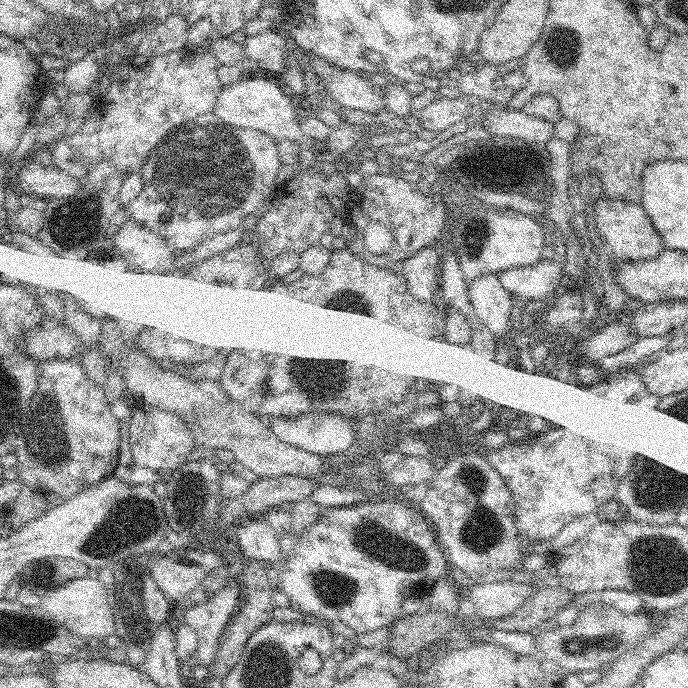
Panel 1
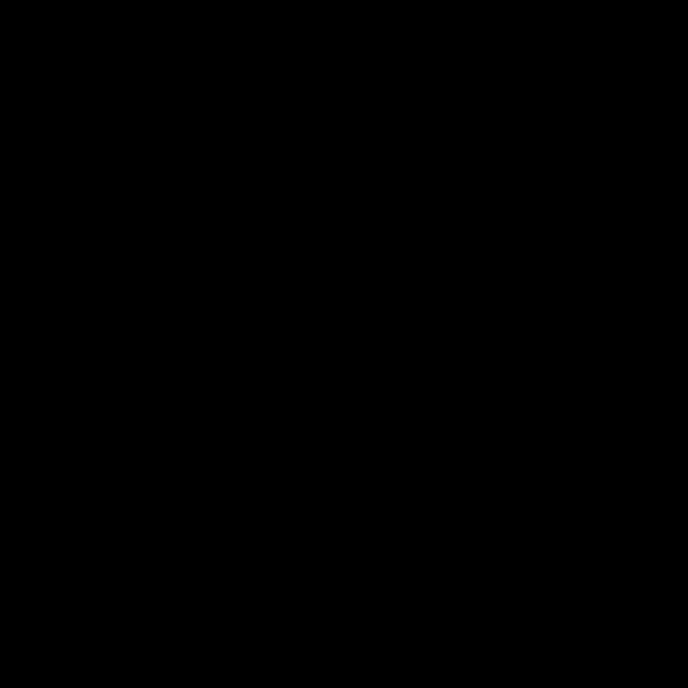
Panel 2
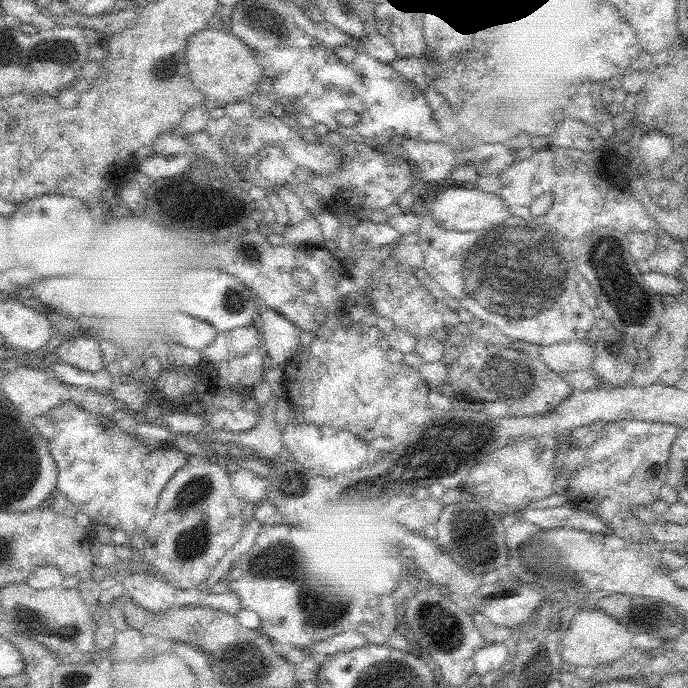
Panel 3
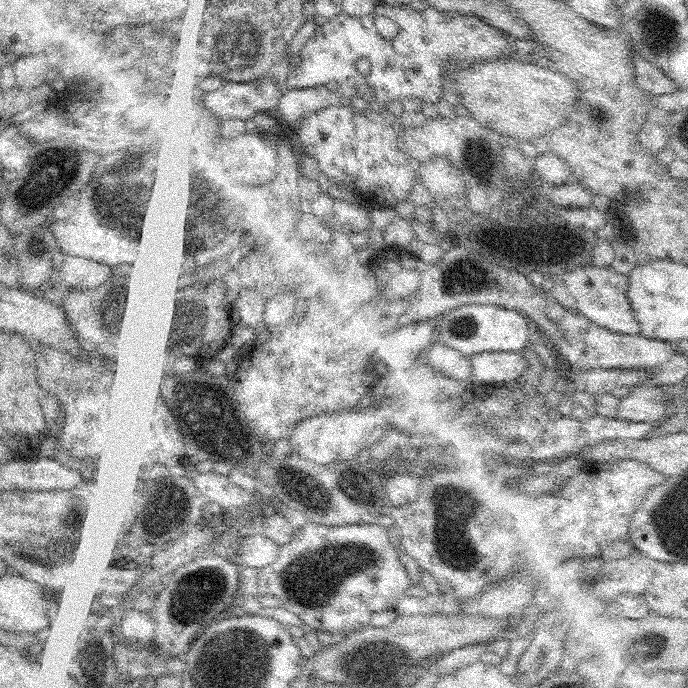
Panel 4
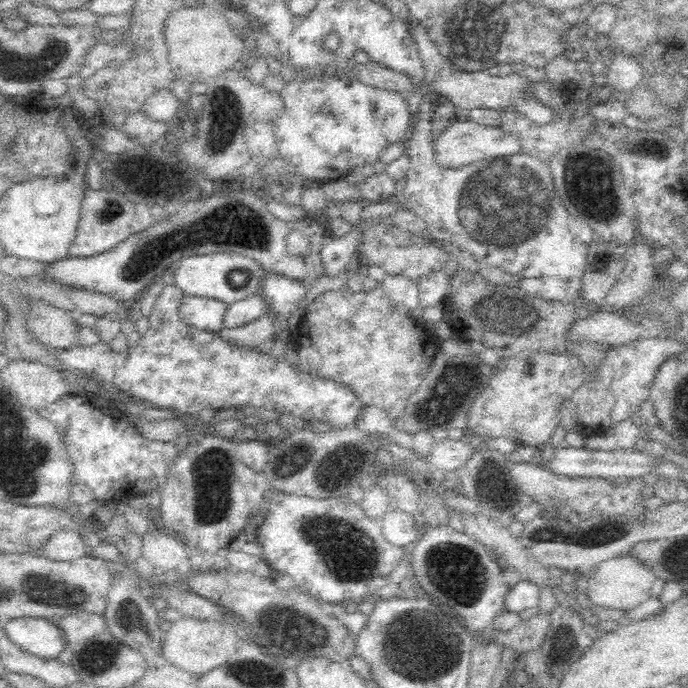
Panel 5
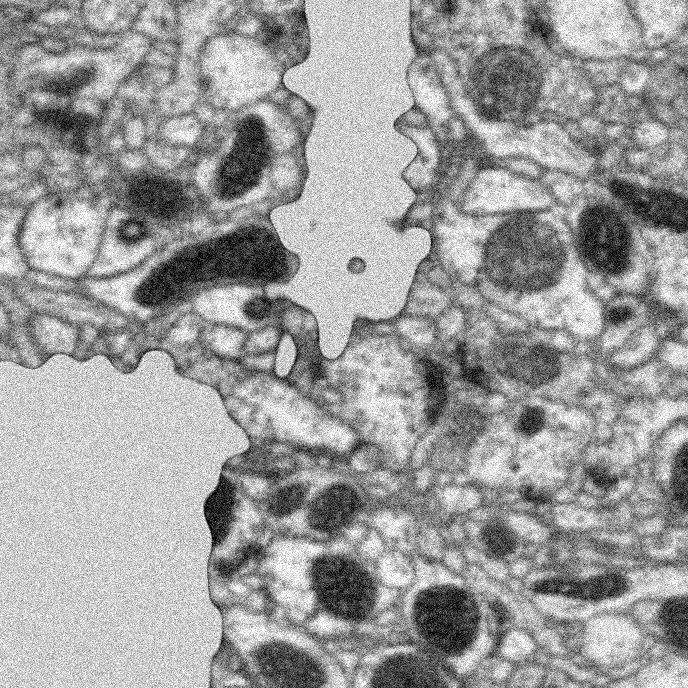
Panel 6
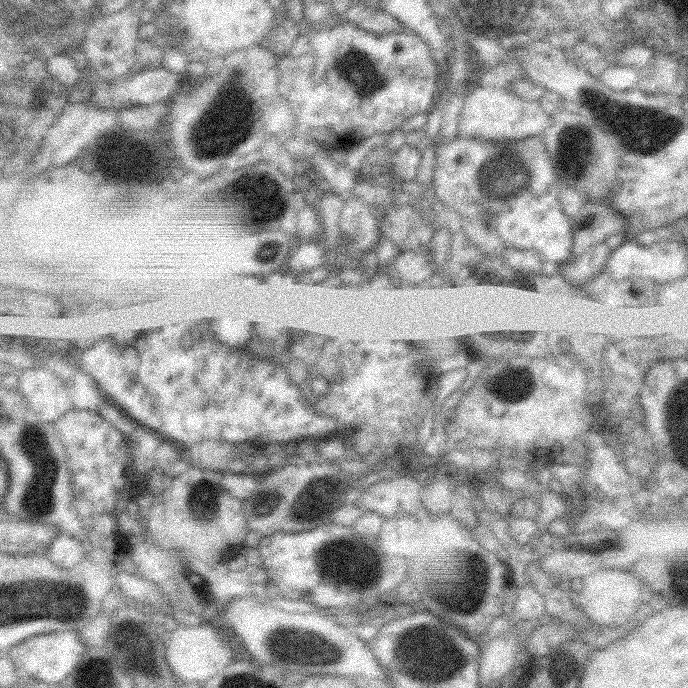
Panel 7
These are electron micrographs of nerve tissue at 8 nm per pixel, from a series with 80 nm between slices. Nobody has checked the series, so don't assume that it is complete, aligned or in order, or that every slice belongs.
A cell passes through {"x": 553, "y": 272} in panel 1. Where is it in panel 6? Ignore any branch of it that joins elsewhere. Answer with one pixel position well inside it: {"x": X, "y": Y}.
{"x": 230, "y": 343}

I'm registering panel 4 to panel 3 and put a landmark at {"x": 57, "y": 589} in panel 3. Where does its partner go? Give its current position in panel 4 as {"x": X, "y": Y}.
{"x": 616, "y": 620}

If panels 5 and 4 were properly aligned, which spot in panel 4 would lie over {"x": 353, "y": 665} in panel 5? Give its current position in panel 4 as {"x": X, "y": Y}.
{"x": 297, "y": 687}

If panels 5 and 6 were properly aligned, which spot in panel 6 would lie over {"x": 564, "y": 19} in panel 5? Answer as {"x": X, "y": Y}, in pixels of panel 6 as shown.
{"x": 596, "y": 74}

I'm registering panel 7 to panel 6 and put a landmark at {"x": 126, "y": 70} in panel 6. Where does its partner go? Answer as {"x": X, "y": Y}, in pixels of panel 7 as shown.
{"x": 94, "y": 27}

